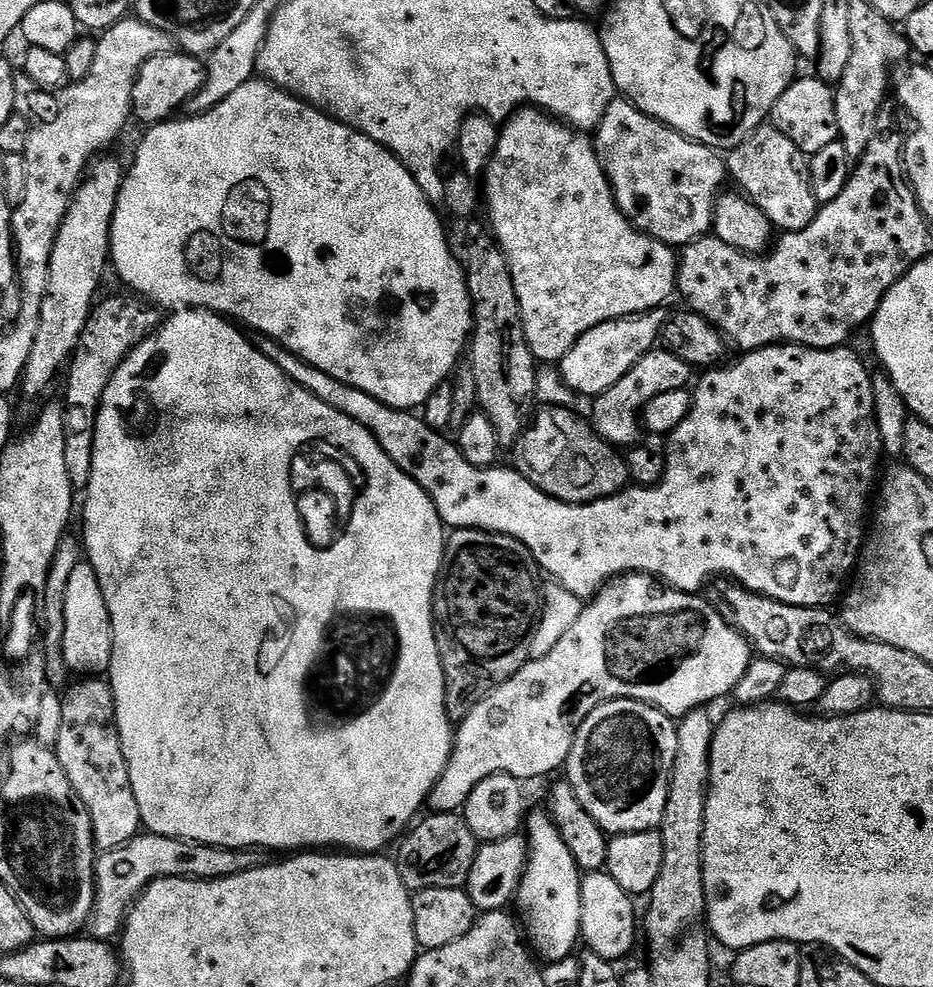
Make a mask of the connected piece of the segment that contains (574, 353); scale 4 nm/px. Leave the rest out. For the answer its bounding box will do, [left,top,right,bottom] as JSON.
[558,310,665,398]

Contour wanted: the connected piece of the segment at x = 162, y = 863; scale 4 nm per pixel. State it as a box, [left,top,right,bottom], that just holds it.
[87,834,269,941]

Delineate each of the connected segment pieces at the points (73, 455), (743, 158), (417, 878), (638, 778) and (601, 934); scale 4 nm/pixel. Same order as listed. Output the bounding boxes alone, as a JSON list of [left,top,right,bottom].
[[62,294,162,490],[726,126,818,233],[394,812,478,894],[566,700,678,836],[580,870,638,962]]

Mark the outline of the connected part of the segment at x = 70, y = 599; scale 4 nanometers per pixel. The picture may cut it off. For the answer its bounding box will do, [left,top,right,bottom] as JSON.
[62,562,112,678]

